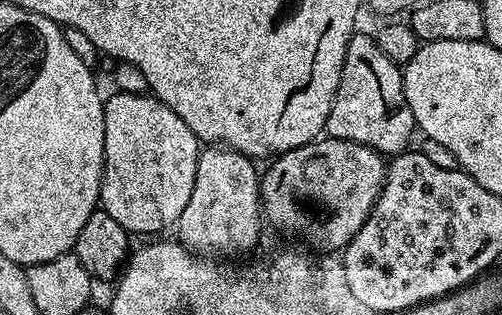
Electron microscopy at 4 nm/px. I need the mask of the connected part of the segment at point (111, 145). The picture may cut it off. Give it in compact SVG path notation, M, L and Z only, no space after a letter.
M112 93L112 98L108 97L103 103L103 119L105 120L105 148L103 149L103 179L99 185L99 206L105 212L109 212L109 216L113 216L113 220L117 220L117 224L121 224L121 228L125 228L128 235L135 234L151 234L147 236L159 236L162 230L167 230L176 225L181 216L181 212L185 212L185 204L189 204L189 196L193 193L193 180L197 180L197 160L199 159L199 151L201 143L197 135L189 128L189 124L185 124L185 120L181 120L181 116L177 116L177 112L173 112L173 108L169 108L160 98L152 96L150 93L145 94L120 94Z

